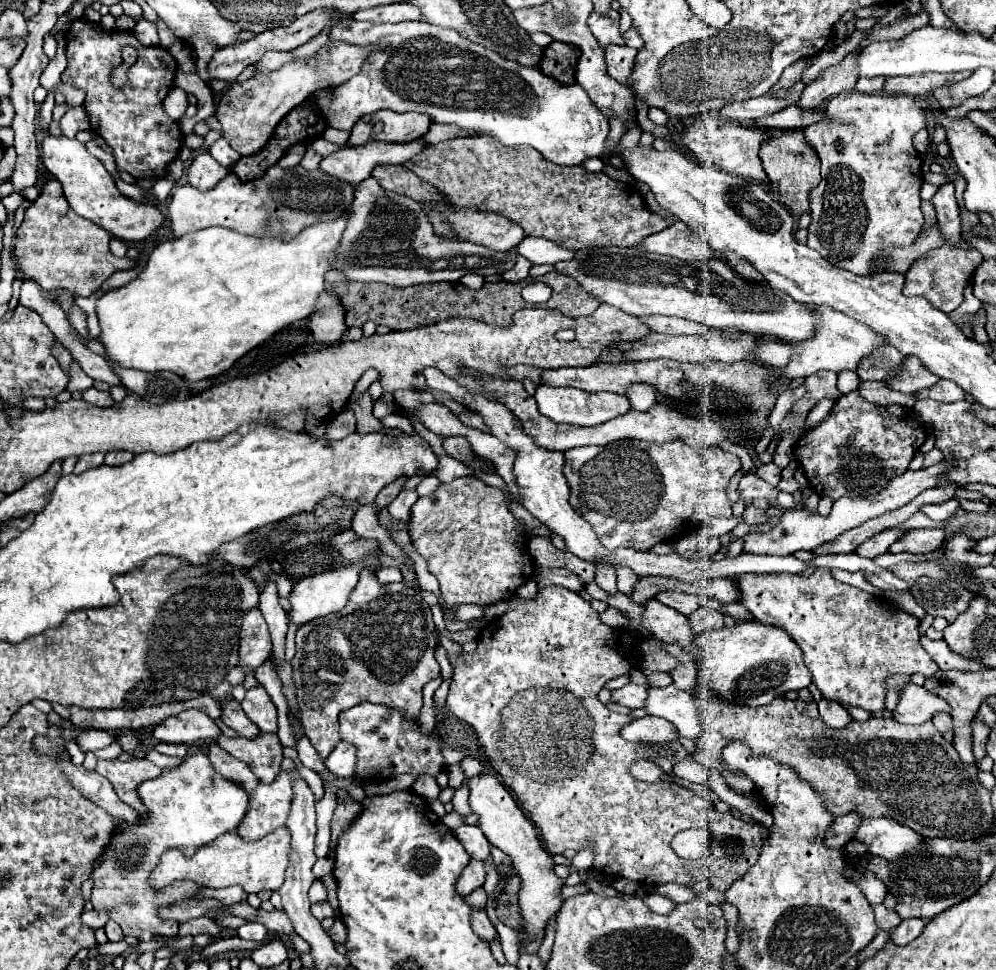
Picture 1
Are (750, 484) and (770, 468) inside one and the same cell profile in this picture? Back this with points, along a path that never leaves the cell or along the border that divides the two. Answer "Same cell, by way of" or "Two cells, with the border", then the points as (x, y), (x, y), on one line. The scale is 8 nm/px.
Two cells, with the border (755, 469), (756, 475), (759, 476), (760, 479), (763, 479), (765, 482), (768, 482), (769, 484), (772, 484), (773, 486), (777, 487)

